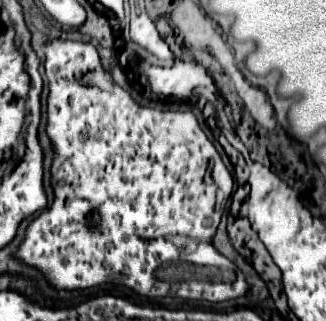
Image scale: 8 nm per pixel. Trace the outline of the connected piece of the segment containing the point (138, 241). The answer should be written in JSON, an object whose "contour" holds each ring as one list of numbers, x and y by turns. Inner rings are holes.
{"contour":[[50,42,46,46,46,60,44,60,44,68,46,68,46,78,50,82,50,94,48,94,48,126,46,132,50,136,50,140,56,146,56,158,52,162,52,178,54,178,54,188,56,188,56,196,54,202,48,210,44,210,36,220,32,220,32,224,26,230,26,238,20,244,16,256,30,264,36,266,38,270,44,272,44,276,50,280,50,284,54,284,56,288,64,288,64,290,76,290,76,288,90,288,90,286,98,286,104,282,106,274,122,274,126,272,126,284,130,288,134,288,138,294,156,298,156,296,176,296,176,298,188,298,188,300,210,300,210,302,222,302,222,300,232,300,238,298,242,294,246,294,248,284,244,280,244,274,234,268,234,264,220,254,214,244,212,244,212,236,214,230,220,222,218,216,222,216,226,200,232,192,232,176,230,172,224,168,224,172,216,178,216,176,208,176,206,186,204,186,204,174,208,174,208,170,212,170,212,162,210,158,220,158,220,154,216,152,214,144,206,138,206,134,200,130,198,120,192,112,172,112,172,110,154,110,148,106,138,106,130,94,126,90,122,90,120,86,114,84,112,76,102,68,100,64,100,56,96,52,96,48,88,42],[216,190,222,190,222,200,216,206]]}

